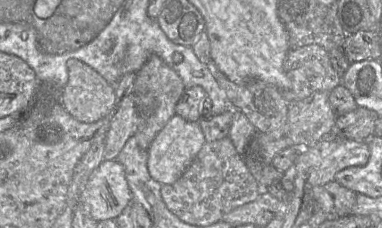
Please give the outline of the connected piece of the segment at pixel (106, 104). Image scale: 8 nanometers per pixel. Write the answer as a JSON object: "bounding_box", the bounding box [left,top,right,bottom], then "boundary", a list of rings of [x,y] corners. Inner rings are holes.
{"bounding_box":[55,59,117,123],"boundary":[[[70,59],[66,68],[67,84],[60,92],[55,91],[64,109],[82,123],[111,116],[117,105],[115,87],[79,60]]]}

